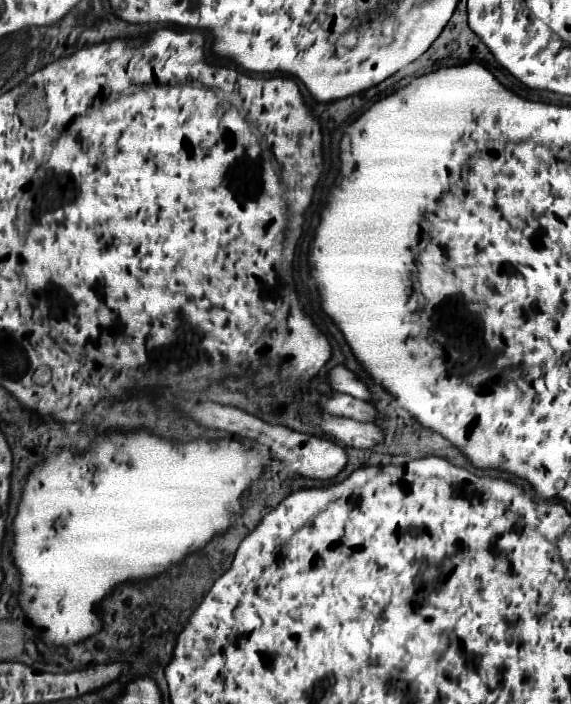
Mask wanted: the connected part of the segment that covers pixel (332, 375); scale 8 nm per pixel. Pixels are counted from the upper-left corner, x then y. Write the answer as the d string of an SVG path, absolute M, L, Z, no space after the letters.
M334 367L334 369L328 373L328 383L332 385L334 391L348 393L348 395L352 395L352 397L370 401L370 393L368 393L366 385L364 385L350 369L346 369L346 367Z

